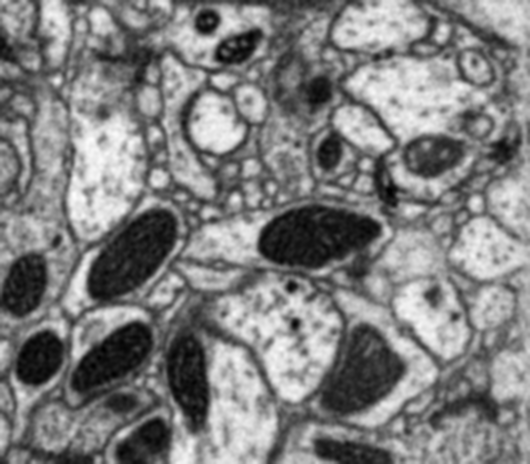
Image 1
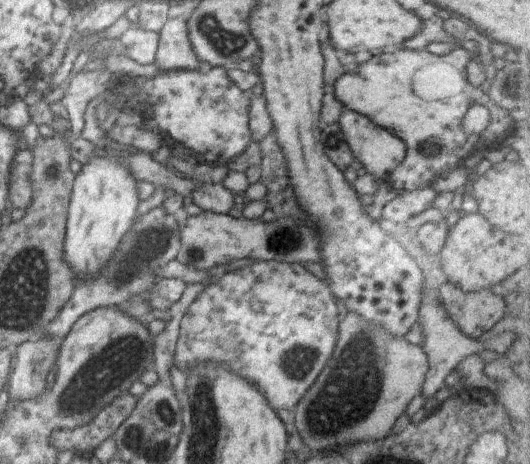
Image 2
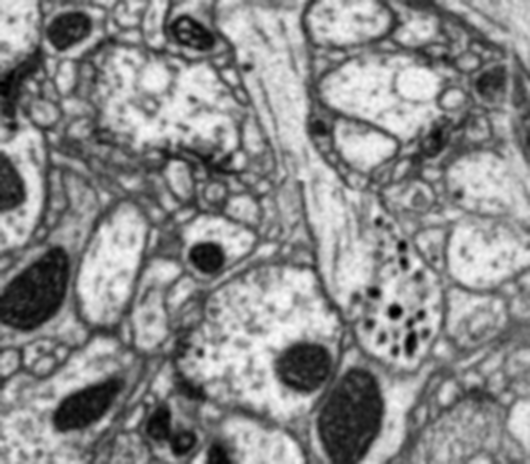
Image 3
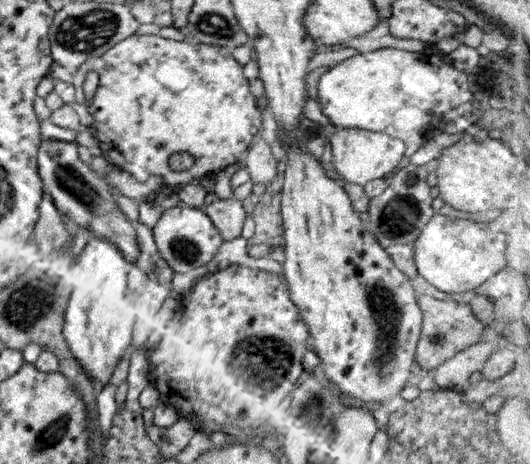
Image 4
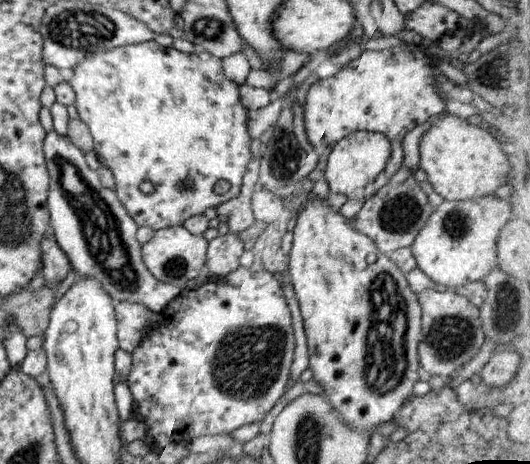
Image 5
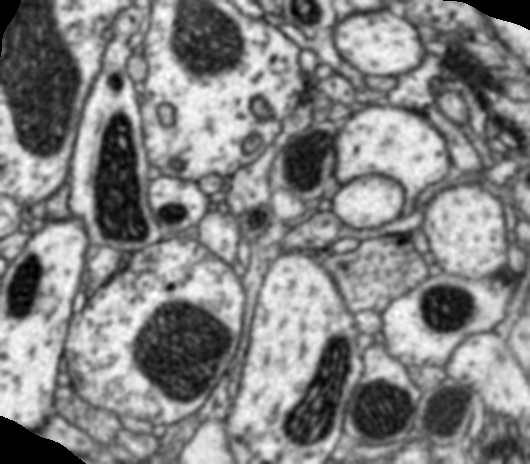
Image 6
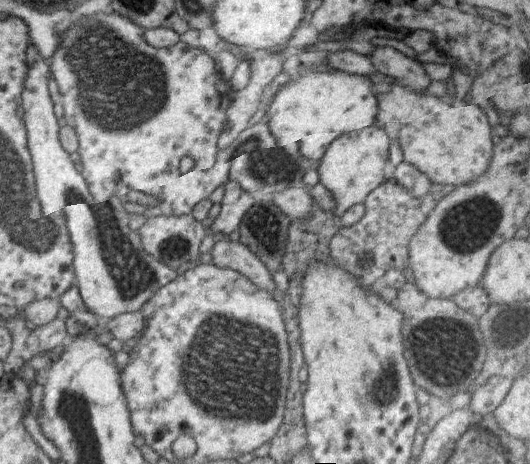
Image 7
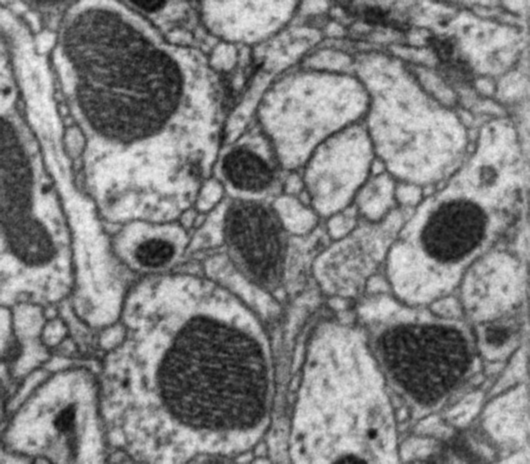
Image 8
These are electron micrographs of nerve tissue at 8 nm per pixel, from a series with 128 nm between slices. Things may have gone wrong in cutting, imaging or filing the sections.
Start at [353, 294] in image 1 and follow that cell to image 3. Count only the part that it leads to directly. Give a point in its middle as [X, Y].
[365, 421]

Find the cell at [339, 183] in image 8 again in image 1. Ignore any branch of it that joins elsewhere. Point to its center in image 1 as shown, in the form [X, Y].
[360, 129]

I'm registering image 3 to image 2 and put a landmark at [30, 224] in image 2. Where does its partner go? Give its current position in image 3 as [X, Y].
[46, 224]

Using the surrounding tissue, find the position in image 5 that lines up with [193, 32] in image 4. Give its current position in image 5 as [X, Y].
[186, 43]

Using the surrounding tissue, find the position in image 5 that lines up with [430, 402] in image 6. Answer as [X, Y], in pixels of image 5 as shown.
[485, 314]

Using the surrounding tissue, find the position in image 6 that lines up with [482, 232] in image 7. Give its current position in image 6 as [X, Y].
[454, 317]

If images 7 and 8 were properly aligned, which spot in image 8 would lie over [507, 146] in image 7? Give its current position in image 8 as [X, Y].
[497, 150]

